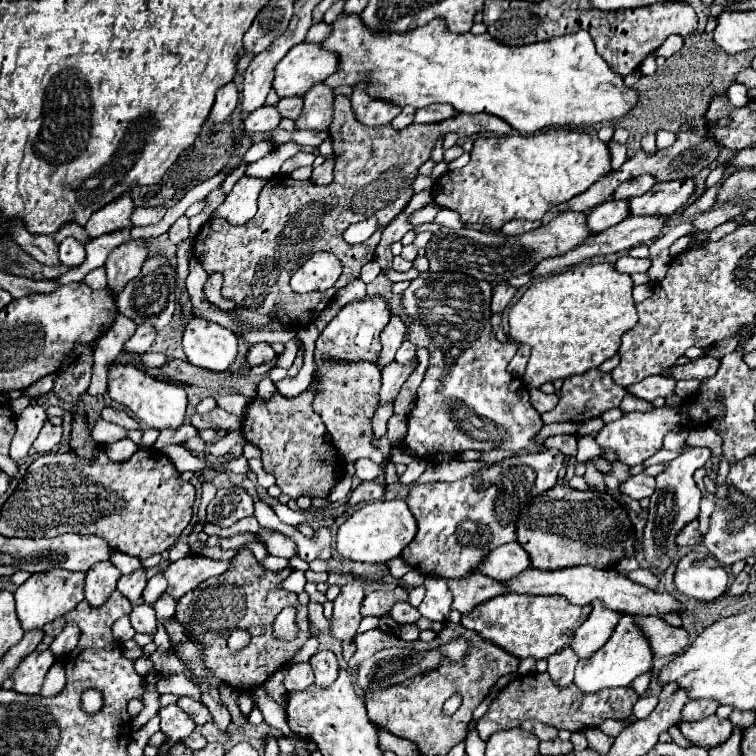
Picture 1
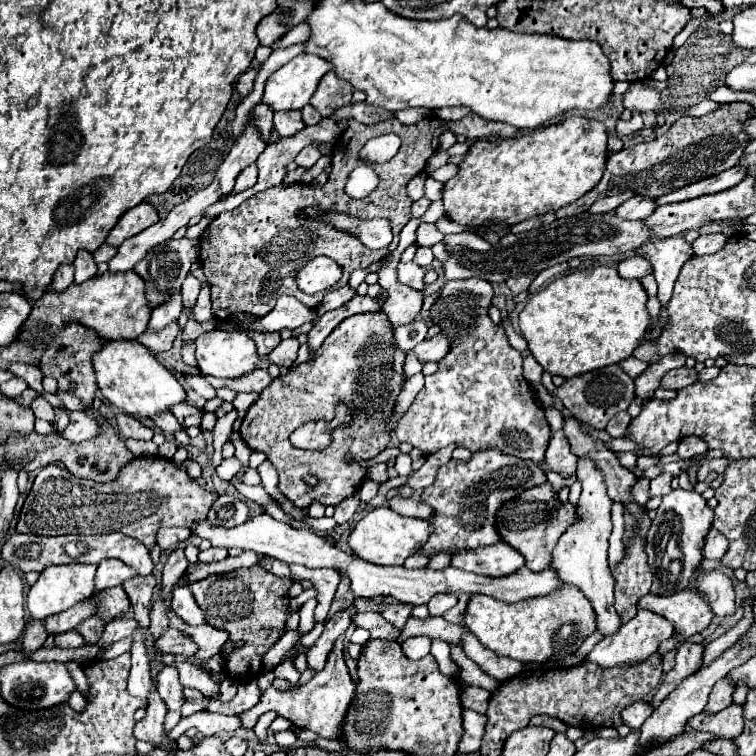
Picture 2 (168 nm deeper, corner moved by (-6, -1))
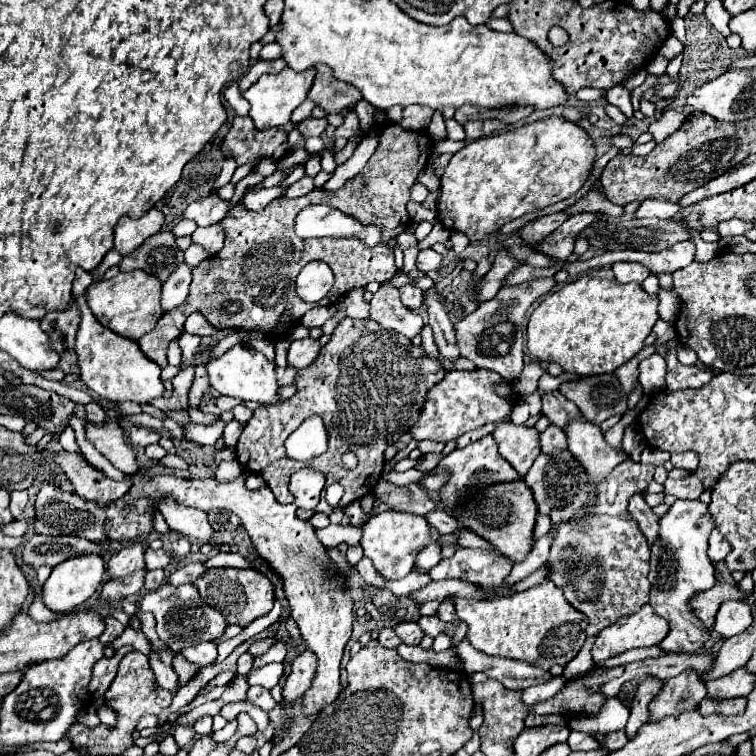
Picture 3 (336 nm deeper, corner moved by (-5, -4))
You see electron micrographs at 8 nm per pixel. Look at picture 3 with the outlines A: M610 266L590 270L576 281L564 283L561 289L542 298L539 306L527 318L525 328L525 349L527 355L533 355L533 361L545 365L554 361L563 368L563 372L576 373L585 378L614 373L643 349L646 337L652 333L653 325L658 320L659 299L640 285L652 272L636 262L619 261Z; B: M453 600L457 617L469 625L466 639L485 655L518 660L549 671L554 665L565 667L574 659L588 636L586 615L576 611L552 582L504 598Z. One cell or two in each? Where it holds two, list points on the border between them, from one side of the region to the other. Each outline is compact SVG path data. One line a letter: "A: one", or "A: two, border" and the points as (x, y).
A: two, border (610, 268), (614, 276), (621, 282), (634, 281), (639, 283)
B: one

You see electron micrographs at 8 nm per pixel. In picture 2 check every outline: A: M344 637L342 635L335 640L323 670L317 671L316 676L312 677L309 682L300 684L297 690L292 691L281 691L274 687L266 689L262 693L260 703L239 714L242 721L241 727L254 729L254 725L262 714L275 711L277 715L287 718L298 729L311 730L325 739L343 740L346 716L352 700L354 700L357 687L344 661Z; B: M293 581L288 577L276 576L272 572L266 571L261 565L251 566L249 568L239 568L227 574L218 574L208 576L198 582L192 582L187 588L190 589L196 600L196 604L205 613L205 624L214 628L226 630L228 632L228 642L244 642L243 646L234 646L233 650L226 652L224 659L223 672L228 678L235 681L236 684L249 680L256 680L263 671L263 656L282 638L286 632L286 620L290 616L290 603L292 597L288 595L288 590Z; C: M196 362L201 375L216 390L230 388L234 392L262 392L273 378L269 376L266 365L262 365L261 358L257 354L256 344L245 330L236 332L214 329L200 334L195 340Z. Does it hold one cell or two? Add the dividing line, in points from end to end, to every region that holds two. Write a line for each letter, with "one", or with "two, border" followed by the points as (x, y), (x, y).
A: one
B: one
C: two, border (262, 365), (236, 378), (219, 378), (214, 375), (201, 374)

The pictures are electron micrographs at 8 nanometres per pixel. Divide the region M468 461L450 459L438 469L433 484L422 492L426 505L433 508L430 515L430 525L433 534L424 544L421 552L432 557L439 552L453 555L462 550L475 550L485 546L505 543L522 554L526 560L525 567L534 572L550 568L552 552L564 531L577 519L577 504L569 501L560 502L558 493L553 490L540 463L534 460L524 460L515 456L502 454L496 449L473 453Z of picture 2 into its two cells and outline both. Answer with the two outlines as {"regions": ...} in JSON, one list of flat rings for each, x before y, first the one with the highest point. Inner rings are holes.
{"regions":[[[496,449,473,453,468,461,450,459,438,469,433,484,422,492,426,505,433,508,430,525,433,534,424,544,421,552,432,557,439,552,453,555,462,550,475,550,485,546,503,543,496,528,496,515,506,501,547,483,547,477,540,463,502,454]],[[546,483,506,501,496,515,496,528,503,543,522,554,526,560,525,567,540,572,550,568,555,544,576,519,577,504,569,501,560,502,558,493,553,490,550,483]]]}

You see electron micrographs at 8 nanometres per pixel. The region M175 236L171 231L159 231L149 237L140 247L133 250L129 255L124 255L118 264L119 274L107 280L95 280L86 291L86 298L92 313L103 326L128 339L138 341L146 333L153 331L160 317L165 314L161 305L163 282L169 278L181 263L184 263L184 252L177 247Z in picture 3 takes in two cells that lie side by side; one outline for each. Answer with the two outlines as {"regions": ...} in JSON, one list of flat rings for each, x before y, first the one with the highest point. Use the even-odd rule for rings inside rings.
{"regions":[[[159,231,132,253,124,255,118,264,119,271,148,271,149,274,156,275,160,281,166,281,169,275,184,263,184,252,177,247,175,238,171,231]],[[148,271,120,272,107,280,95,280,86,291,92,313,103,326,128,339,138,341,153,331,160,317,165,314,161,305,163,282]]]}

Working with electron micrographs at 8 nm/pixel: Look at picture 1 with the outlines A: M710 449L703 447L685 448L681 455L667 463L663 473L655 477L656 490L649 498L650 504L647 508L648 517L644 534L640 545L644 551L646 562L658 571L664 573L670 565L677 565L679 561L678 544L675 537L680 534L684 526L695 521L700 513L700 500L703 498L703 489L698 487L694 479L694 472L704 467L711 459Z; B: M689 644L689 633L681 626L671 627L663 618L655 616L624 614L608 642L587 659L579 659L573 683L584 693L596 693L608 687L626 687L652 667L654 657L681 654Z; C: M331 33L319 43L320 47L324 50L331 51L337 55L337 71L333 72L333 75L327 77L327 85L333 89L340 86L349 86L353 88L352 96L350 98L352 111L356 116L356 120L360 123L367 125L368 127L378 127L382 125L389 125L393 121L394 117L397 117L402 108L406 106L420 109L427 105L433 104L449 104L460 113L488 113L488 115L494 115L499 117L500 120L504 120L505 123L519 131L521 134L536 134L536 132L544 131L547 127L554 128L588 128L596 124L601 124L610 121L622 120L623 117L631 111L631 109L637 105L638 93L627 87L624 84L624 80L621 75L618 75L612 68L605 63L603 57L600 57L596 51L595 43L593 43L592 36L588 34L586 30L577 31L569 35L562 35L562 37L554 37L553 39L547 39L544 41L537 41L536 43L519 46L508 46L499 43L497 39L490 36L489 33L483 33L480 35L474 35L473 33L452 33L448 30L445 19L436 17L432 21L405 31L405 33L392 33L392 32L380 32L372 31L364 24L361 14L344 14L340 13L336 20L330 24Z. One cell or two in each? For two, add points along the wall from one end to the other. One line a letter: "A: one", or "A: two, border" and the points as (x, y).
A: one
B: two, border (635, 616), (634, 620), (647, 636), (647, 641), (654, 656)
C: two, border (353, 88), (356, 85), (362, 84), (364, 89), (373, 98), (390, 102), (401, 108)

